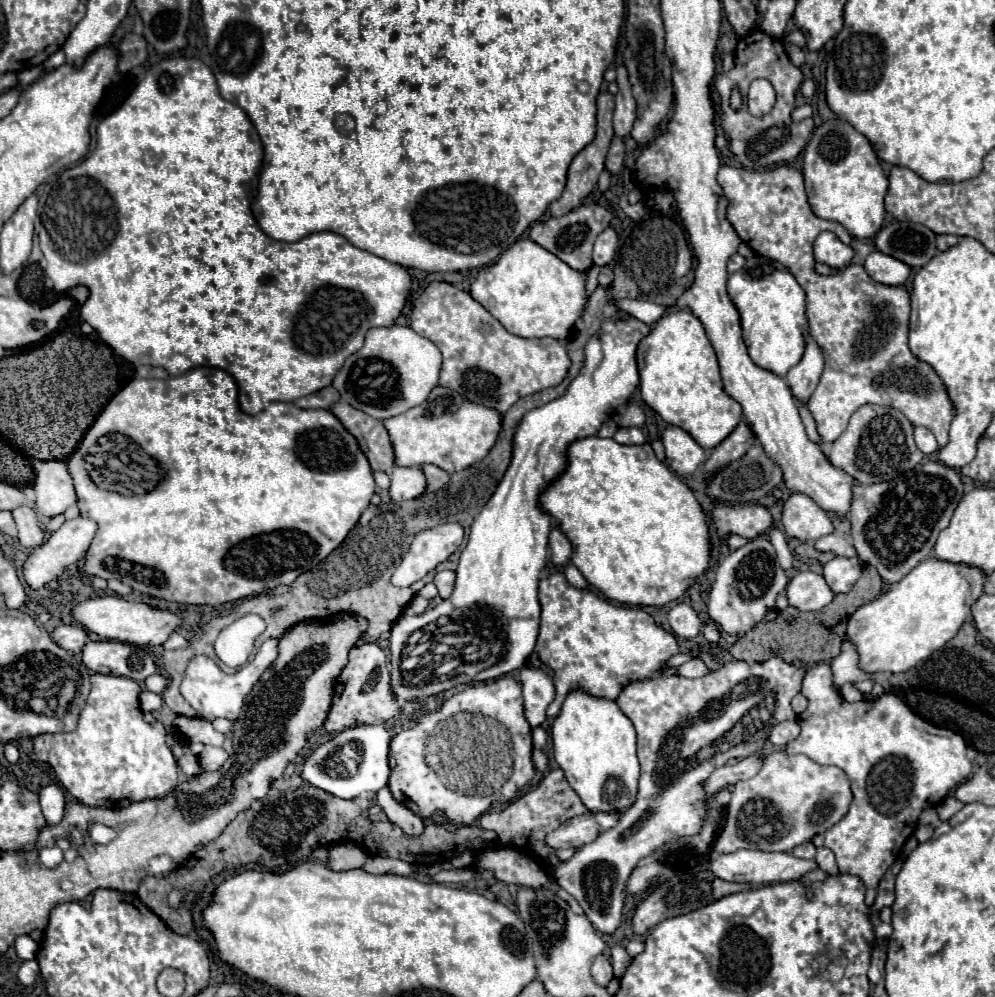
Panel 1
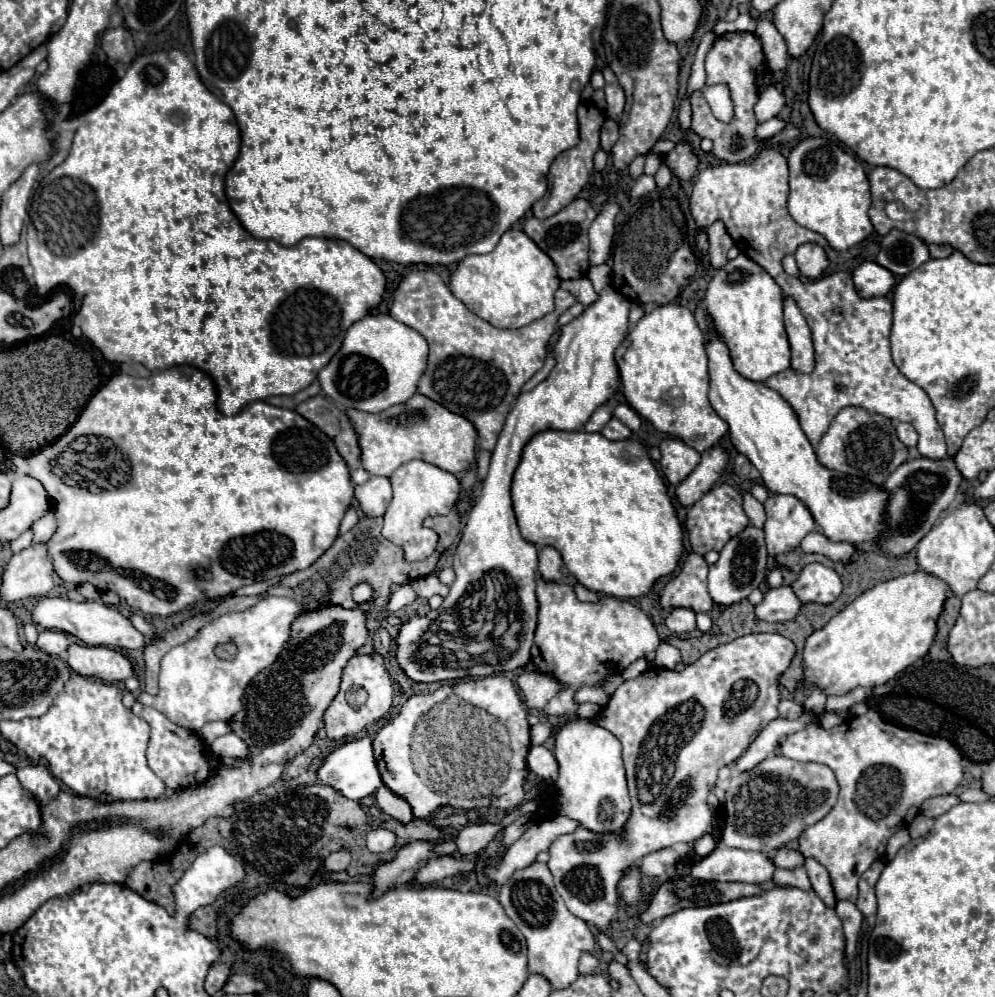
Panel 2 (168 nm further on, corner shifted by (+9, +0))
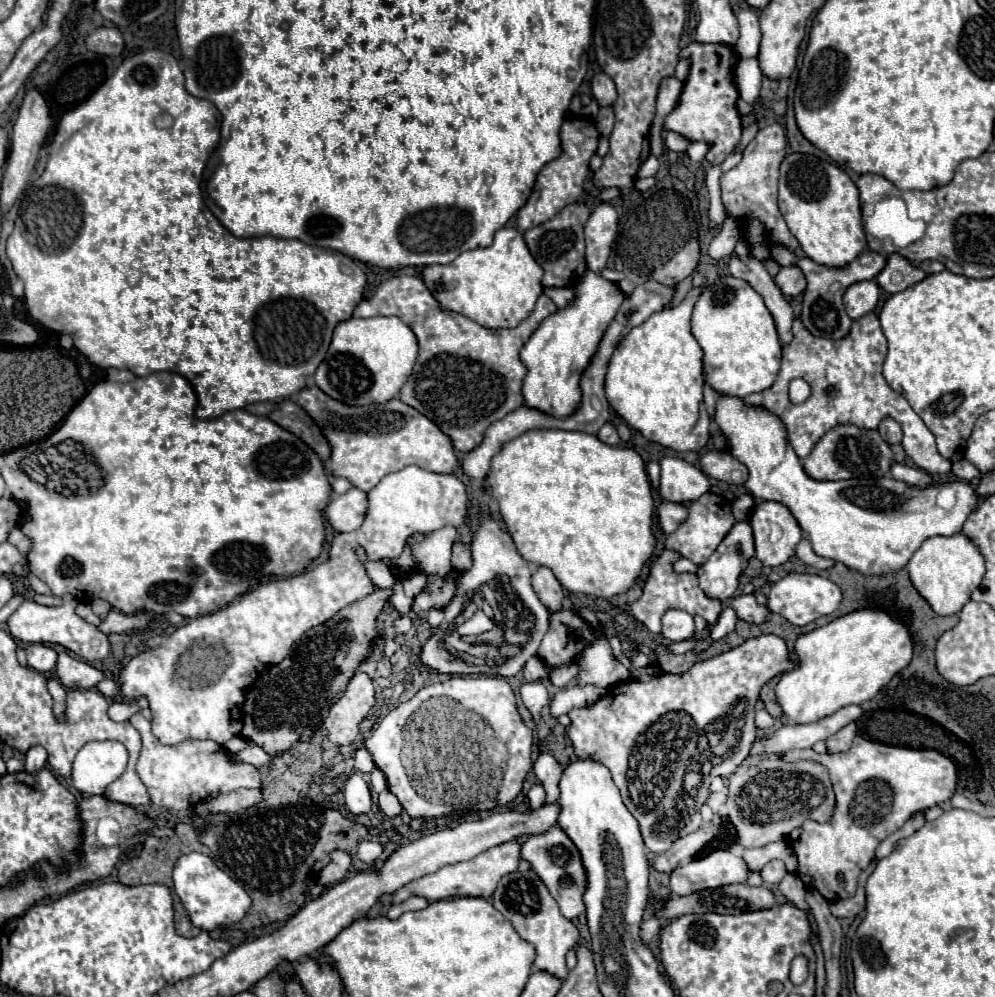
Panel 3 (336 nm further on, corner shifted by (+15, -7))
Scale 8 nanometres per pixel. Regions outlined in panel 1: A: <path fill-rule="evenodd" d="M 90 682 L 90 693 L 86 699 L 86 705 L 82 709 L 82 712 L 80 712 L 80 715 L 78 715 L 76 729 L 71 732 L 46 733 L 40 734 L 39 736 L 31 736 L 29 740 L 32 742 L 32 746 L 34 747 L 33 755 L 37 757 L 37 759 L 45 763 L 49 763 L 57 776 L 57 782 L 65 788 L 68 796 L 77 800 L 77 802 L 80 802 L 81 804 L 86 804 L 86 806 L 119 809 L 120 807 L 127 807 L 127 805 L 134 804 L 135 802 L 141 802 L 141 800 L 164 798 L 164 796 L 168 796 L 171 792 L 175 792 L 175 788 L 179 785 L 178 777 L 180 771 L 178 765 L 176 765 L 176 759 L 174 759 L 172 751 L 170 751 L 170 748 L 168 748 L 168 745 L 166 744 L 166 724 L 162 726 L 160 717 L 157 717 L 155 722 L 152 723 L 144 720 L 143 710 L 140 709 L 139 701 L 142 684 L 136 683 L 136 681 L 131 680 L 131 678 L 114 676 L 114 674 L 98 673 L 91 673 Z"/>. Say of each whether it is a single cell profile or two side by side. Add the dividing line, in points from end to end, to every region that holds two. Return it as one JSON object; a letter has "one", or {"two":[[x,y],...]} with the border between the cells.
{"A":"one"}

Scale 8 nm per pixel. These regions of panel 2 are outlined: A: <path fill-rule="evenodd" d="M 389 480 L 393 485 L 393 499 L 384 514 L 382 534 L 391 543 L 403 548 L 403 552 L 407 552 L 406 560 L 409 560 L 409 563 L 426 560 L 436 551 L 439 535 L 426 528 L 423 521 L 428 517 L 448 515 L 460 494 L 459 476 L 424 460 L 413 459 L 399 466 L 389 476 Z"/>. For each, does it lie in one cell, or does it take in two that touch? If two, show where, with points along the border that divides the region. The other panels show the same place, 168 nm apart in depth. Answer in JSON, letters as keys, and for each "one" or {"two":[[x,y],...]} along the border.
{"A":"one"}

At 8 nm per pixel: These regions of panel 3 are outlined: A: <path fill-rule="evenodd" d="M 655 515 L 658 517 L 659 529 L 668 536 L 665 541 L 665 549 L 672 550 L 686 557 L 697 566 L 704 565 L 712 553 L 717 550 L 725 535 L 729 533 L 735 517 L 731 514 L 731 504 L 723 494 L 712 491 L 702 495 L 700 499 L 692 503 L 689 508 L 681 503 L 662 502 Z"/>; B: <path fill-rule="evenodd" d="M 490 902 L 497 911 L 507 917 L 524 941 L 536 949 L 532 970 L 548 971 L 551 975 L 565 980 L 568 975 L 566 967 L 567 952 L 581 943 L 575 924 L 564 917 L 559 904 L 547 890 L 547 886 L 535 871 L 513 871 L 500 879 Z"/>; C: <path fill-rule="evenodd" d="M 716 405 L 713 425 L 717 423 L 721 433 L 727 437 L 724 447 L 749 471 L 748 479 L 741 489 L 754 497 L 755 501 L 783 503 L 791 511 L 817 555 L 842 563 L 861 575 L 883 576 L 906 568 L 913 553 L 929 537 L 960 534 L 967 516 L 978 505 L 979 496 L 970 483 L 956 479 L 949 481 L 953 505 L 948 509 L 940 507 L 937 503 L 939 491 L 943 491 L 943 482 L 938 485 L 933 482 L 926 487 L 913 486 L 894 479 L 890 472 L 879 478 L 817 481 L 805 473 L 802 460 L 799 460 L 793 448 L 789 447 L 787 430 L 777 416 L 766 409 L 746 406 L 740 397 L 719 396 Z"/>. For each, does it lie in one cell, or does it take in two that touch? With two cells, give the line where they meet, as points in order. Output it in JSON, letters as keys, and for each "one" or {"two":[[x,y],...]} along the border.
{"A":{"two":[[688,508],[685,518],[679,526],[667,535]]},"B":"one","C":"one"}

